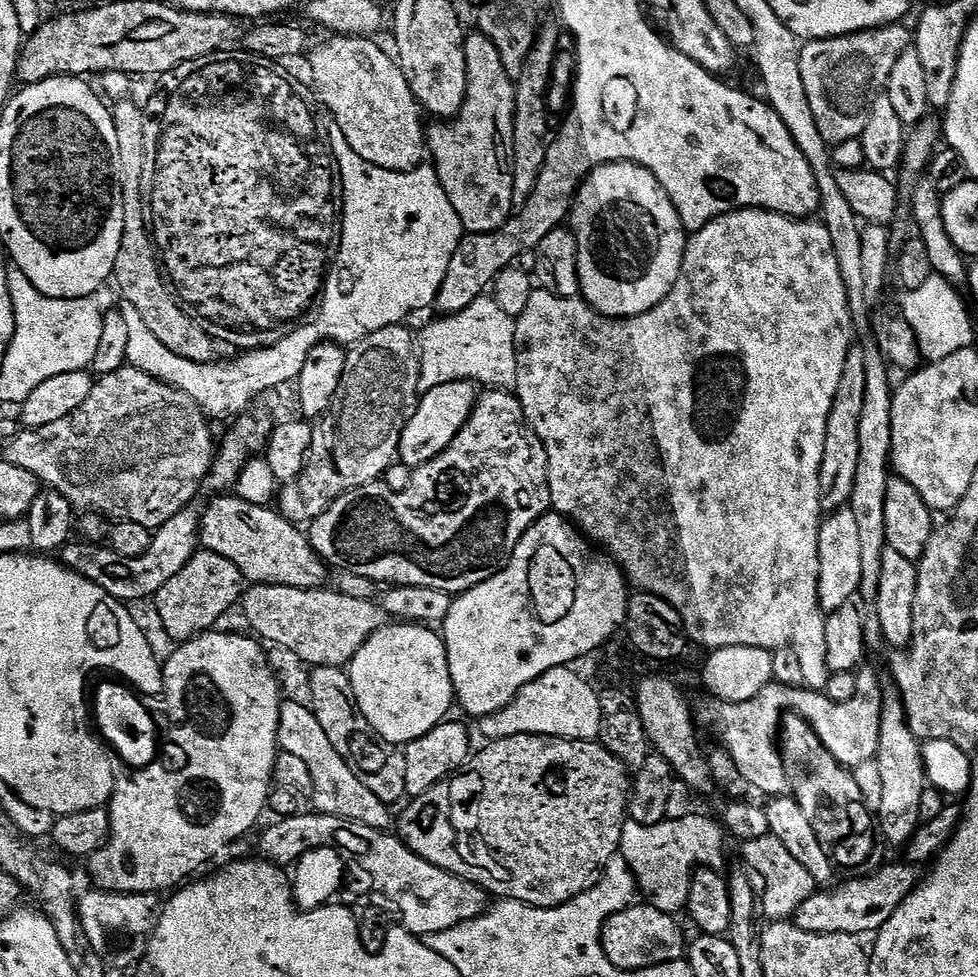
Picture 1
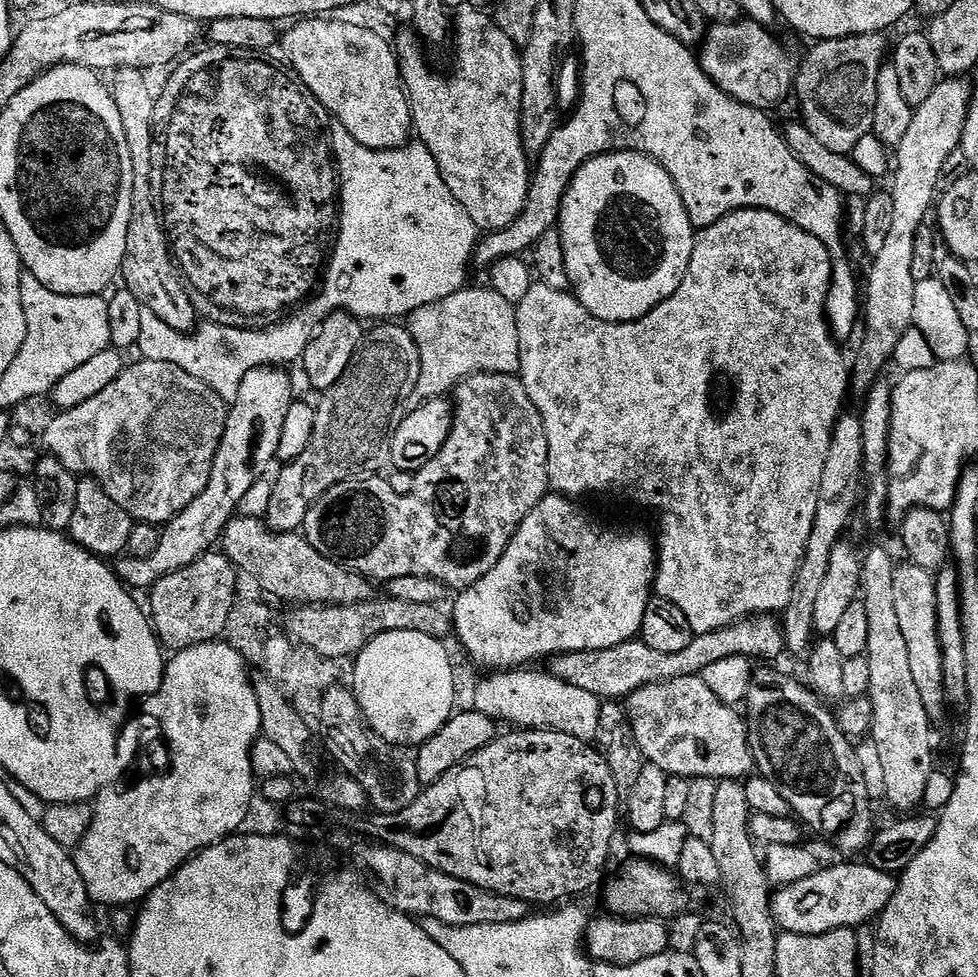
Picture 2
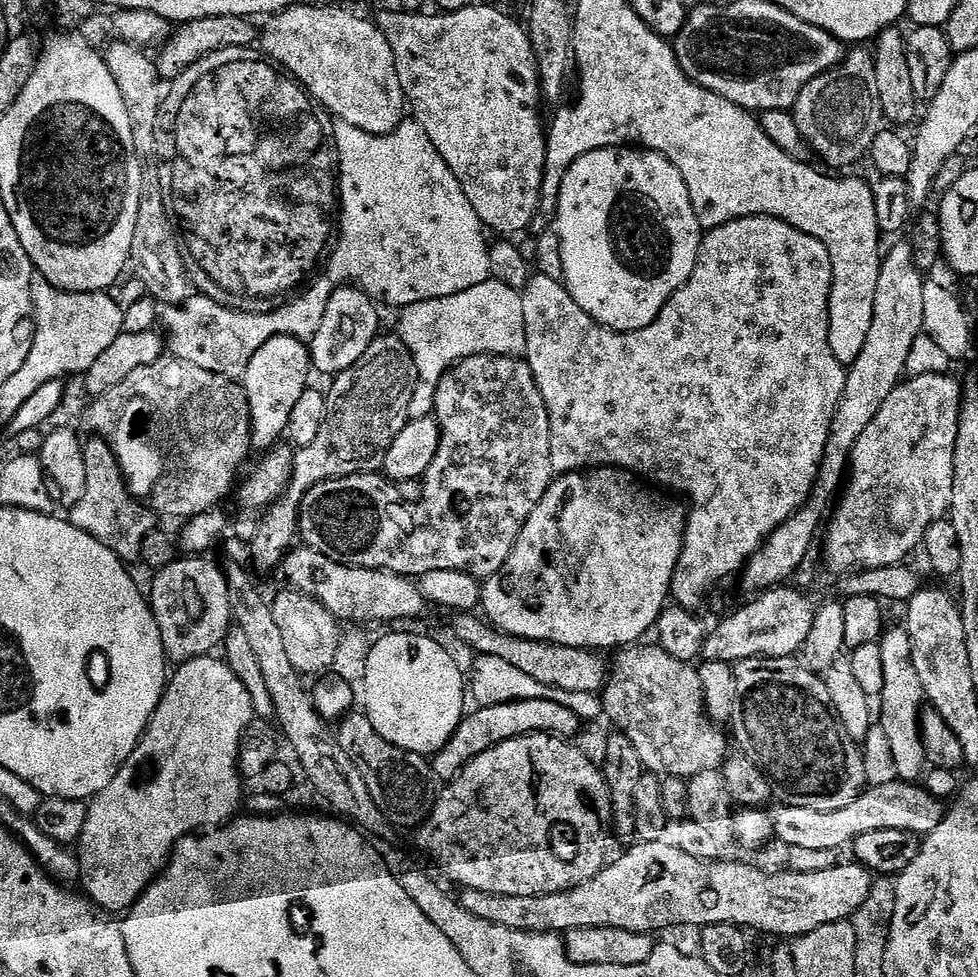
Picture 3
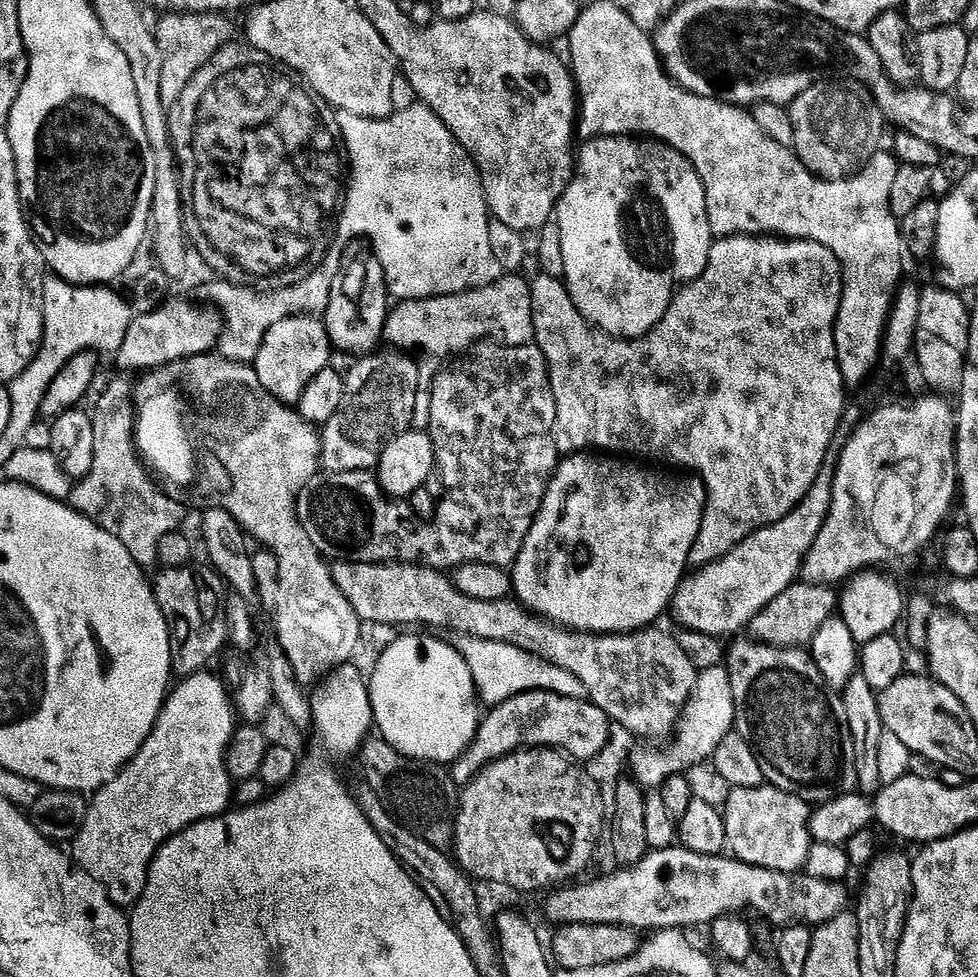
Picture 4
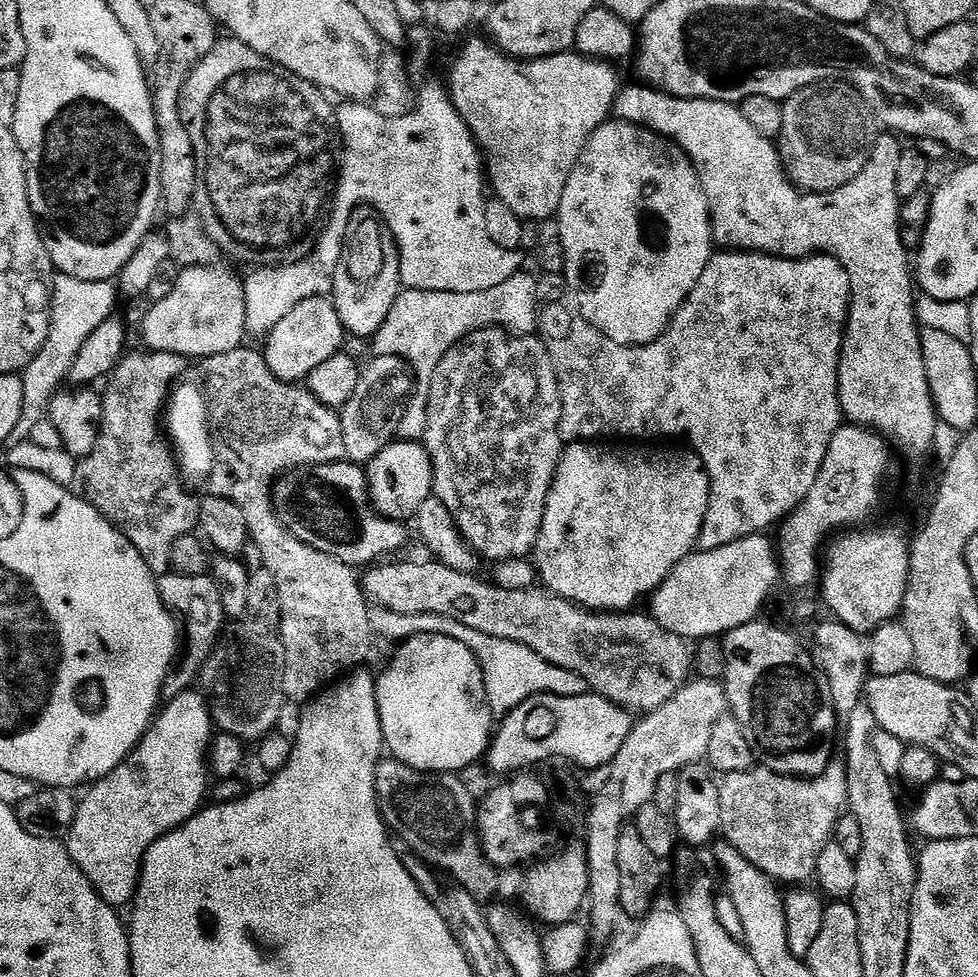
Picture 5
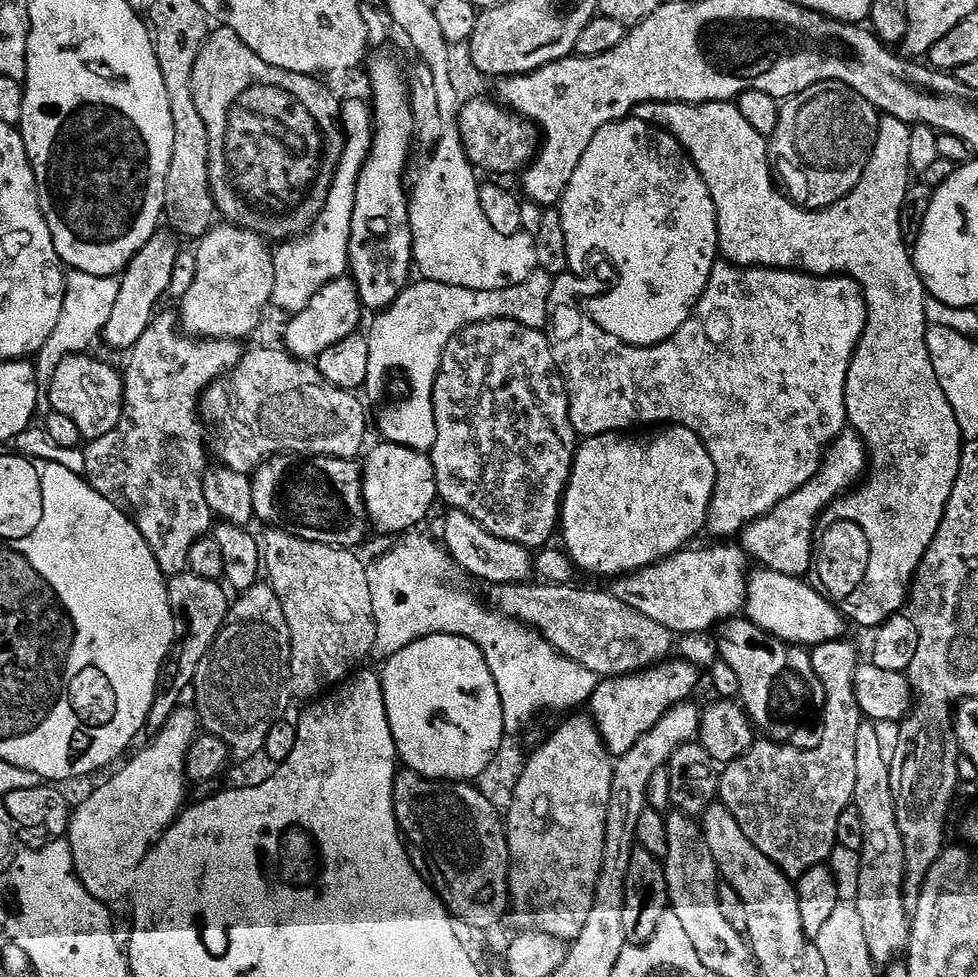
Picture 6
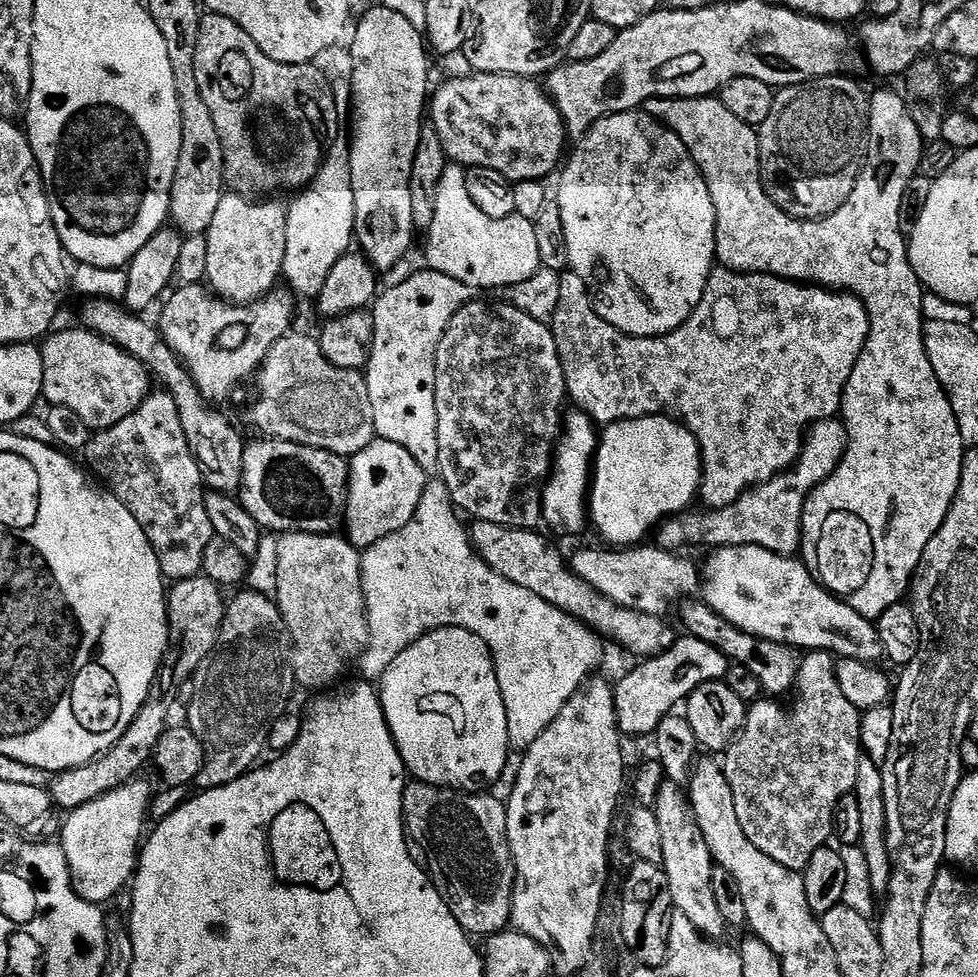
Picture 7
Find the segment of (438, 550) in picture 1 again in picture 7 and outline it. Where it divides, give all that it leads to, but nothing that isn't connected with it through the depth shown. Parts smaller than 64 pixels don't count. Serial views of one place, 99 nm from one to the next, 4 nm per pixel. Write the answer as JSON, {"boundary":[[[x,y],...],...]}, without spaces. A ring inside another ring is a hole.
{"boundary":[[[480,298],[473,299],[471,304],[462,306],[462,310],[458,310],[458,314],[454,314],[454,318],[450,318],[450,322],[440,339],[440,344],[436,347],[434,402],[436,403],[436,417],[438,418],[438,476],[439,479],[443,480],[453,504],[465,517],[472,516],[473,521],[481,520],[506,528],[536,530],[541,527],[544,518],[544,497],[542,493],[545,484],[551,477],[554,457],[562,439],[562,429],[566,424],[564,400],[566,404],[567,396],[568,387],[562,374],[562,362],[558,358],[558,346],[554,342],[551,327],[545,321],[530,318],[530,314],[518,310],[510,303],[487,304]],[[258,438],[244,450],[238,500],[261,529],[327,536],[341,531],[348,505],[349,461],[343,456],[285,440]]]}

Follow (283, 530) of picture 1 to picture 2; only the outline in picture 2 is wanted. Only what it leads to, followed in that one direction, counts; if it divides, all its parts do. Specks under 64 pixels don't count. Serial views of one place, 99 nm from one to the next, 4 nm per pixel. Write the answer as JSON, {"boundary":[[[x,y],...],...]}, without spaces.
{"boundary":[[[237,515],[222,537],[222,552],[233,565],[250,571],[269,597],[293,600],[293,605],[356,604],[373,599],[369,577],[350,572],[323,556],[303,535],[294,532],[274,532],[263,519]]]}

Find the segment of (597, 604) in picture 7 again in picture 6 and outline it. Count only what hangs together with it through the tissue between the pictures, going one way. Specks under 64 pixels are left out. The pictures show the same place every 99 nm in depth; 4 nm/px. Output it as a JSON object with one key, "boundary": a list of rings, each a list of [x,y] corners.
{"boundary":[[[453,508],[445,511],[443,547],[457,569],[465,568],[472,576],[485,580],[485,585],[494,584],[527,584],[534,576],[534,556],[529,549],[520,544],[506,542],[490,534],[471,514]]]}

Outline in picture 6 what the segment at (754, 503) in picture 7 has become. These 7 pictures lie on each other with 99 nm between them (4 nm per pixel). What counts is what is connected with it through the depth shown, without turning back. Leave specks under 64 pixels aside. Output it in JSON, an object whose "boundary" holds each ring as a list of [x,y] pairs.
{"boundary":[[[851,430],[841,432],[840,437],[828,445],[816,475],[794,494],[790,494],[790,498],[778,502],[778,506],[774,506],[770,514],[746,525],[738,536],[739,547],[743,548],[755,563],[757,560],[757,565],[769,568],[772,572],[807,577],[807,572],[809,575],[814,564],[814,533],[818,528],[820,513],[845,495],[865,470],[866,449],[863,440]]]}

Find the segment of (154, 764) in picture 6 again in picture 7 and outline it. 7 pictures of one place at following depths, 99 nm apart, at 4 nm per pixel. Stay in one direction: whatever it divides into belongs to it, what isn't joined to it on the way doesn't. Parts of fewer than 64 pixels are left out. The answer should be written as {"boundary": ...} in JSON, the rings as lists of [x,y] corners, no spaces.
{"boundary":[[[136,778],[121,784],[115,792],[108,792],[67,813],[68,821],[60,832],[58,843],[66,854],[73,889],[86,902],[104,906],[107,900],[114,899],[123,888],[125,891],[129,887],[146,836],[144,819],[148,816],[151,796],[151,790]]]}

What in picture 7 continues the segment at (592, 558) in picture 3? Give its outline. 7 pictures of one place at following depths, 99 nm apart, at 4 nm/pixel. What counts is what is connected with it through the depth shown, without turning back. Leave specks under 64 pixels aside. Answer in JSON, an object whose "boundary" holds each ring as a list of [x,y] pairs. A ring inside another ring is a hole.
{"boundary":[[[643,416],[642,418],[630,418],[629,420],[619,420],[613,424],[607,425],[599,433],[598,443],[596,445],[596,458],[592,470],[592,483],[588,494],[588,515],[590,517],[591,527],[600,531],[600,536],[605,545],[608,546],[636,546],[641,543],[640,540],[644,536],[644,532],[651,533],[660,527],[670,516],[679,516],[680,513],[689,511],[693,507],[692,499],[697,499],[700,491],[700,481],[704,479],[704,457],[700,454],[700,443],[694,438],[694,434],[685,424],[681,424],[679,420],[673,420],[671,416]],[[607,512],[640,512],[641,520],[637,522],[636,528],[608,528],[608,524],[604,521],[604,515]]]}

